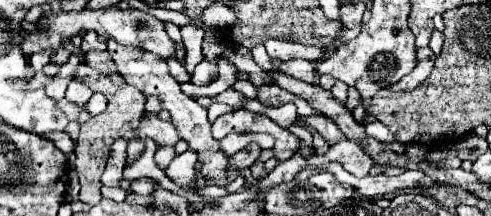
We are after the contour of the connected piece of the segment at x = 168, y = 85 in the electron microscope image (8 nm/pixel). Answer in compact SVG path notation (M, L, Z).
M109 39L107 41L109 45L109 53L119 69L119 73L123 75L123 79L137 87L139 91L143 91L147 97L159 97L161 101L161 107L167 109L171 113L171 123L177 127L177 133L181 139L185 139L189 143L189 149L197 151L199 153L199 159L203 161L203 169L201 169L201 175L207 179L207 185L227 185L227 171L225 171L225 165L227 165L227 155L219 149L219 141L213 139L211 135L211 123L207 119L207 109L203 109L201 105L197 105L191 97L187 97L181 89L179 89L179 83L169 75L169 69L167 69L167 63L149 53L149 51L143 51L139 47L127 47L127 45L119 45L117 41Z

